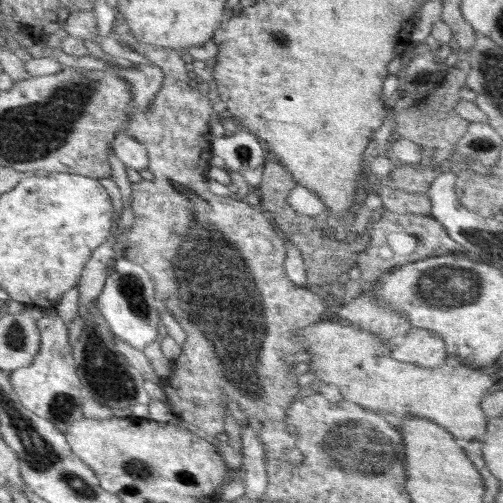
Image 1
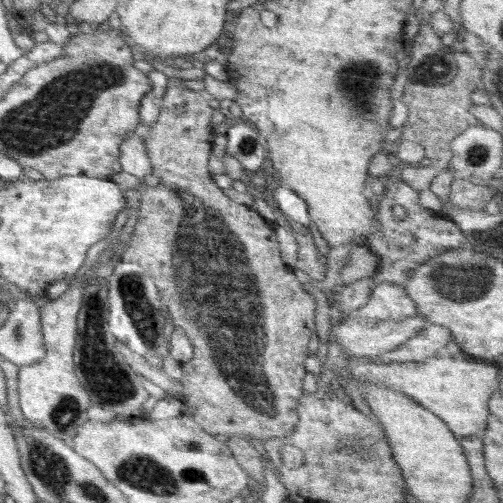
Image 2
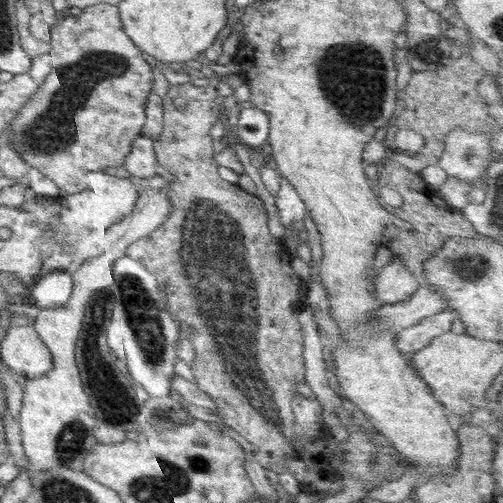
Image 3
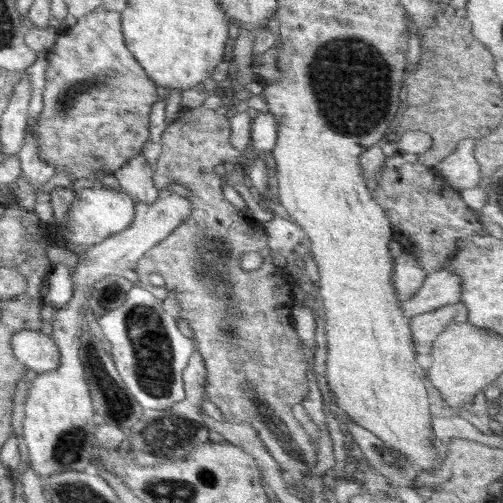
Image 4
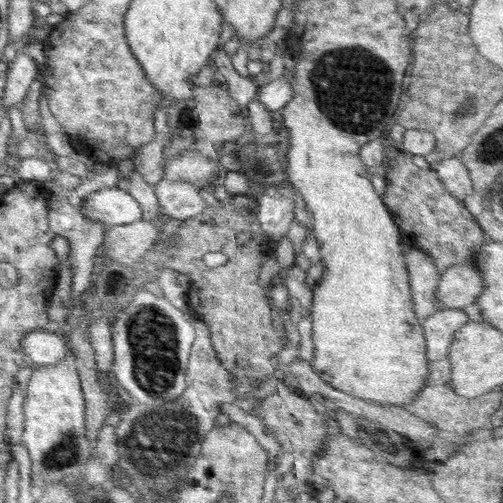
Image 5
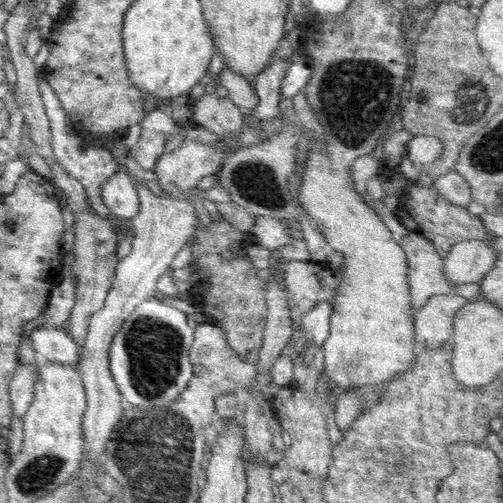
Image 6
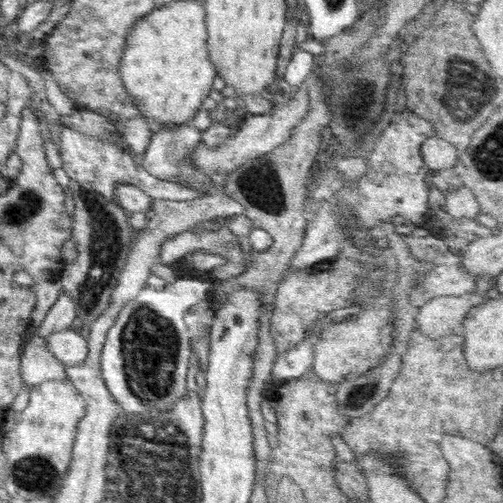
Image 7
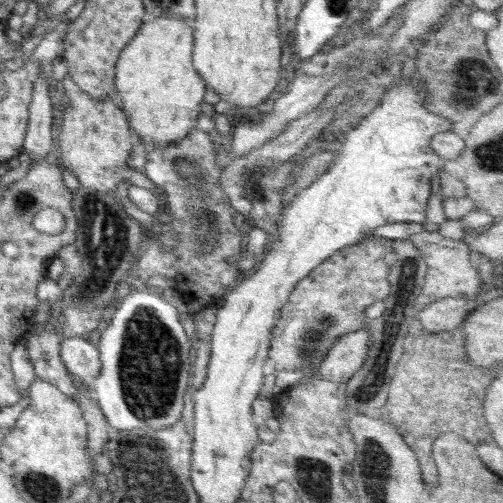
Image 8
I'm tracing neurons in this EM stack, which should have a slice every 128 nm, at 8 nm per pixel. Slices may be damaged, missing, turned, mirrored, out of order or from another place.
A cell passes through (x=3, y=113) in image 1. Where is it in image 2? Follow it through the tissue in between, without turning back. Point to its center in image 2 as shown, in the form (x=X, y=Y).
(x=68, y=117)

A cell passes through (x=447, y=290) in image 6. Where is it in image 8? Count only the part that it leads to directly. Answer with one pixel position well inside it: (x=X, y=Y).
(x=451, y=273)

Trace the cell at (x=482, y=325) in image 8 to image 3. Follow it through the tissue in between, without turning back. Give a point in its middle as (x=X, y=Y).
(x=460, y=367)

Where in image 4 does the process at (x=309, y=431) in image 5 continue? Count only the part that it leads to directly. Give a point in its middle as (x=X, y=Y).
(x=258, y=374)

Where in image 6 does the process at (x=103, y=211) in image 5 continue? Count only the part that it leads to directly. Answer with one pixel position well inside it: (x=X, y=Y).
(x=119, y=194)

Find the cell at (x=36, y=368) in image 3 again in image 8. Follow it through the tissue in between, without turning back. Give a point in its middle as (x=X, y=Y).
(x=82, y=358)

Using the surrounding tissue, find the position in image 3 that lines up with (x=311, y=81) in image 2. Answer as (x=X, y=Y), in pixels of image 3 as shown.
(x=310, y=72)

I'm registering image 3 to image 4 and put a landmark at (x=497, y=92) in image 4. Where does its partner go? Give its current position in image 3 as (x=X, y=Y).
(x=492, y=92)

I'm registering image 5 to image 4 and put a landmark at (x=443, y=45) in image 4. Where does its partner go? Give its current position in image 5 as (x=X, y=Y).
(x=443, y=48)

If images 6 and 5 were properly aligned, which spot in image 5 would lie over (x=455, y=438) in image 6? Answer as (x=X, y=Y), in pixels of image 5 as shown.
(x=461, y=427)

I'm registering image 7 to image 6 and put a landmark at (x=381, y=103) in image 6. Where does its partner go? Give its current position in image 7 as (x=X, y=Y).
(x=378, y=102)

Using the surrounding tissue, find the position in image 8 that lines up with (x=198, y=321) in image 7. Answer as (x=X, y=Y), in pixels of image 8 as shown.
(x=204, y=328)

